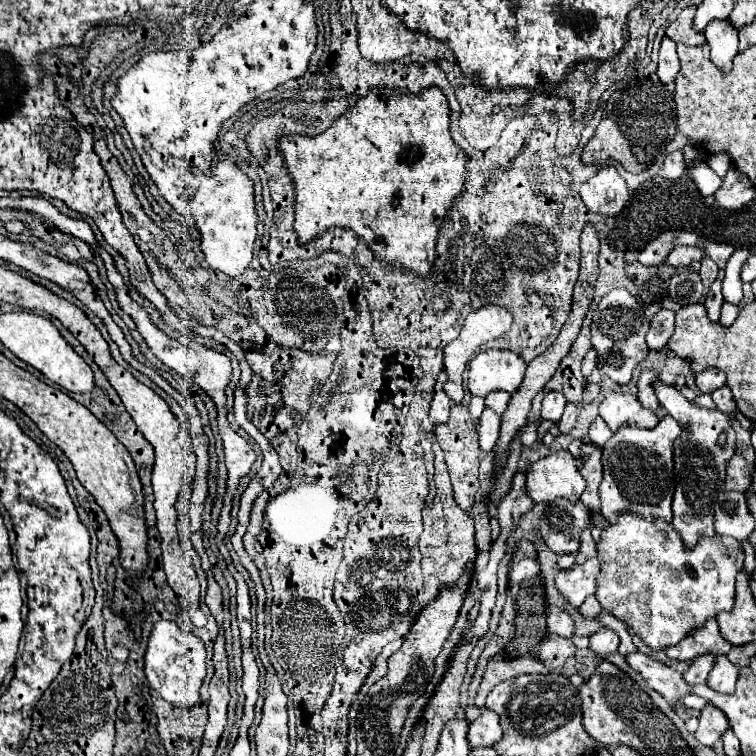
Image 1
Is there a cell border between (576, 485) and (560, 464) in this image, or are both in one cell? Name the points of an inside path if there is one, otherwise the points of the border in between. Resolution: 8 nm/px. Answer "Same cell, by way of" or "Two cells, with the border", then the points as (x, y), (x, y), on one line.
Same cell, by way of (568, 475)

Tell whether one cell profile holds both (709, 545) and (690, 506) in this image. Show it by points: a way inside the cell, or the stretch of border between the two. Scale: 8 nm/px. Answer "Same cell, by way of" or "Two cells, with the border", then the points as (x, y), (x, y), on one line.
Two cells, with the border (672, 523), (674, 528), (680, 533), (683, 545), (687, 545), (687, 547), (694, 548), (702, 536), (714, 536), (717, 533)

